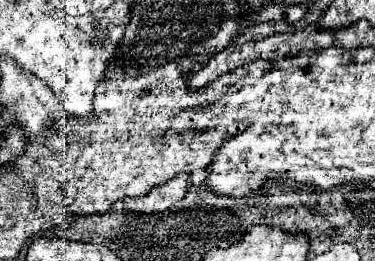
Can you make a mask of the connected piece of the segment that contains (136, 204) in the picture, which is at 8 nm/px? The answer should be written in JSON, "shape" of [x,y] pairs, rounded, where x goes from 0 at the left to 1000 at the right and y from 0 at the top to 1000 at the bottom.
{"shape":[[[472,663],[445,701],[408,716],[392,747],[349,762],[355,770],[355,801],[360,808],[381,808],[381,816],[413,816],[413,808],[451,801],[456,778],[467,778],[467,770],[493,755],[493,739],[504,724],[499,686],[504,686],[499,663]]]}

